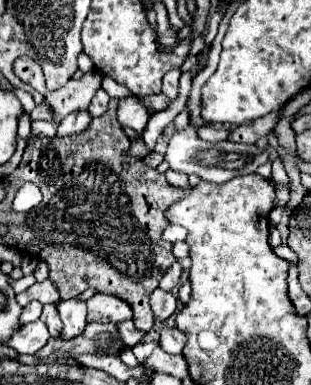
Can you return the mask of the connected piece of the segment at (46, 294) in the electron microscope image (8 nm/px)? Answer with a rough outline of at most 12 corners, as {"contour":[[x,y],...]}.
{"contour":[[51,280],[37,282],[17,294],[21,308],[31,300],[55,304],[59,300],[57,288]]}

